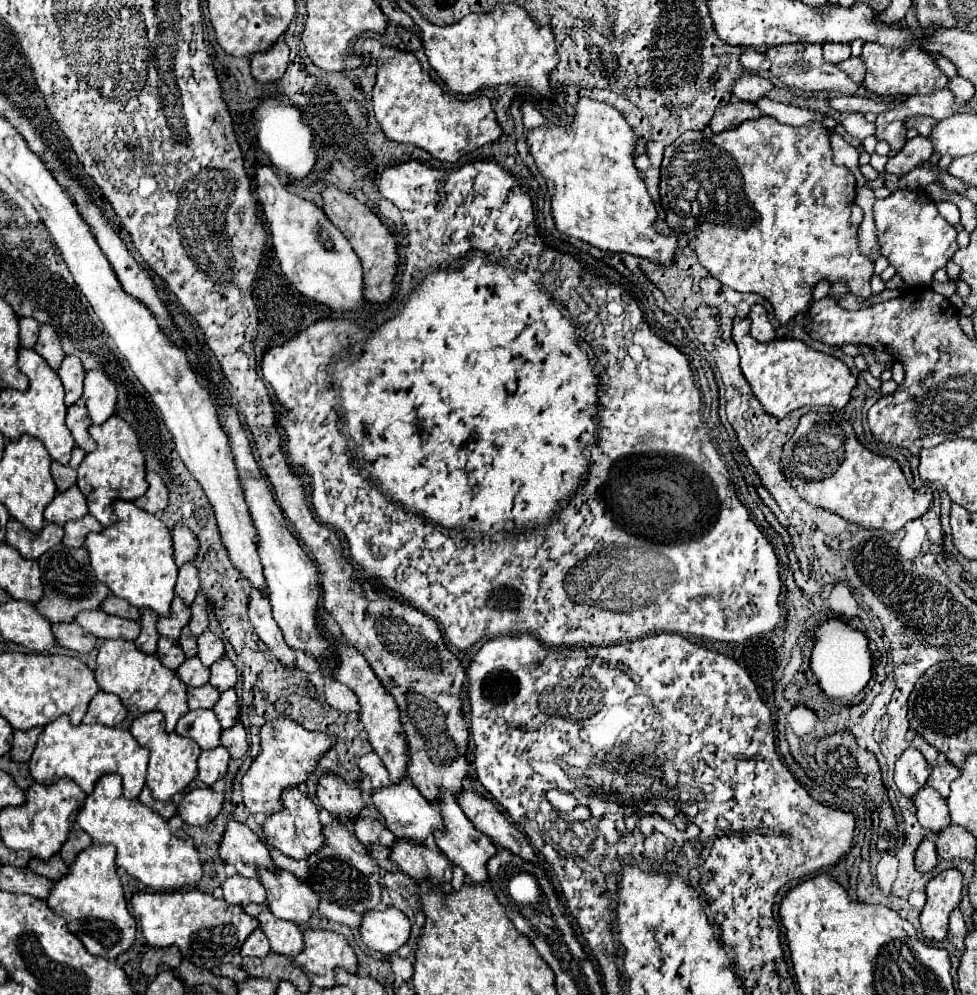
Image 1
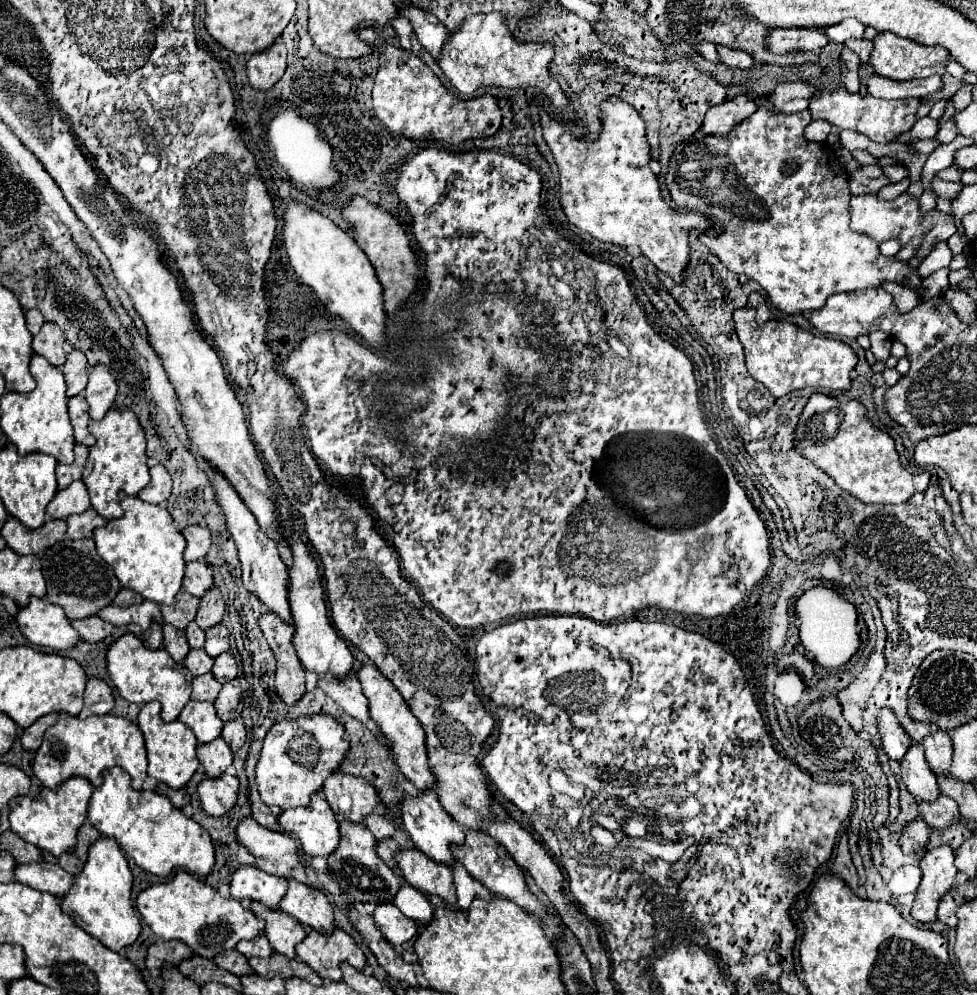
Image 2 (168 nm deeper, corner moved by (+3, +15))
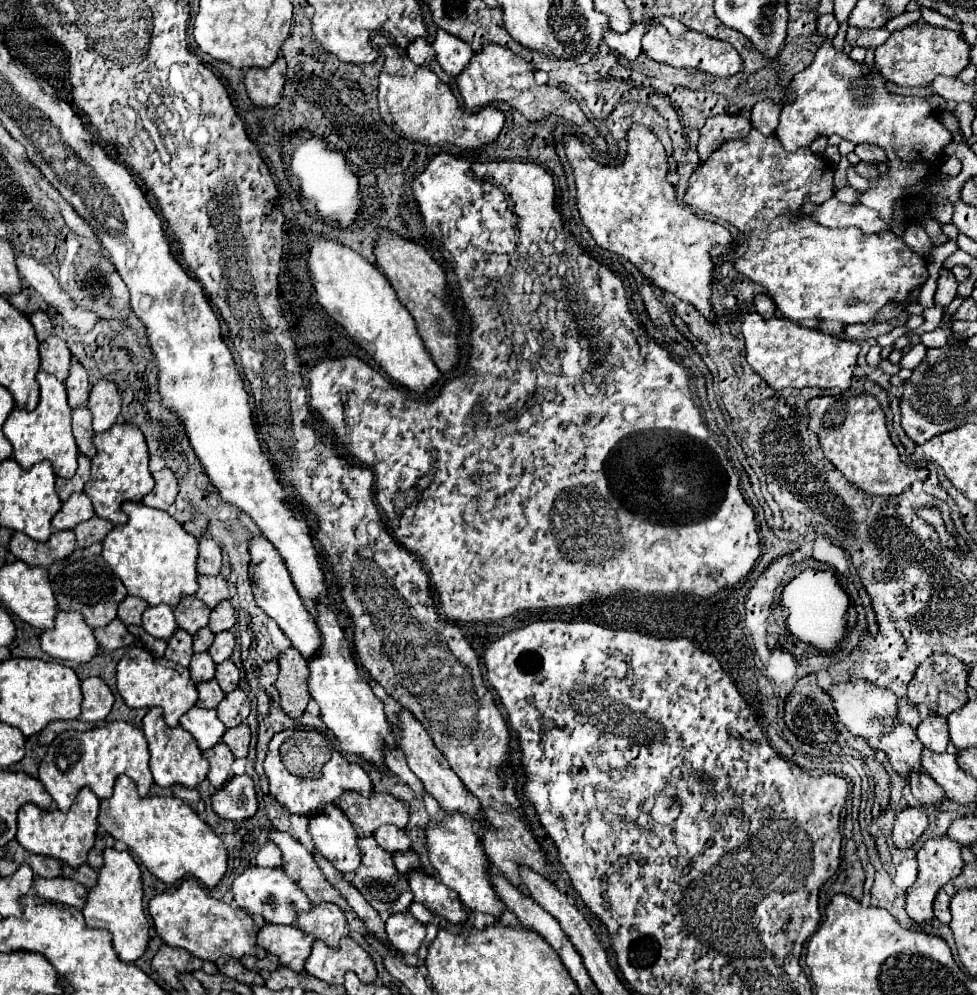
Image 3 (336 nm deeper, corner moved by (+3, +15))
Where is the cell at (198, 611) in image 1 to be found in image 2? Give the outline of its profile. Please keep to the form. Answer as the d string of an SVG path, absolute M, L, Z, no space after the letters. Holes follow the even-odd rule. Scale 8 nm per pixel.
M212 588L212 592L206 592L206 594L202 596L202 600L200 600L196 624L198 624L202 630L216 626L216 624L222 622L224 610L226 610L226 604L224 604L224 598L222 598L220 590L218 590L218 588Z

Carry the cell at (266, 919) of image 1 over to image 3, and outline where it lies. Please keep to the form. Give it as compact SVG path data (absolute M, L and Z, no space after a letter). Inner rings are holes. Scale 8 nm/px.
M264 924L258 932L258 944L280 958L280 964L292 968L294 972L304 970L304 960L310 954L314 936L306 934L304 930L296 928L296 924L290 926L278 926L278 924Z

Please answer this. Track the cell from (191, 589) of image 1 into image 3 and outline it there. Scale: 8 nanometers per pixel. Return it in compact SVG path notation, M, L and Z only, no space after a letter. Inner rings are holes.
M198 576L196 598L200 598L208 608L214 608L220 600L228 598L228 584L222 576Z

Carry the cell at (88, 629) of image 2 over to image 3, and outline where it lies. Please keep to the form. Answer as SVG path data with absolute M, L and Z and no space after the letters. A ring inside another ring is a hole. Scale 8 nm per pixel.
M114 618L104 628L96 628L94 630L94 636L96 636L98 644L102 648L108 648L108 650L118 650L118 648L130 646L134 642L134 636L128 632L126 624L120 622L118 618Z

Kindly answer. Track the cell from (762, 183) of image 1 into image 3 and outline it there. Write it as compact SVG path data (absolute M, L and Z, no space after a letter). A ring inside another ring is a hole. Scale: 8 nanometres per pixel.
M750 130L750 134L746 138L738 138L738 140L728 140L724 142L718 150L714 150L710 154L710 158L702 164L698 164L696 172L692 172L690 180L688 180L688 188L686 188L686 194L684 194L684 204L696 208L696 210L704 210L706 214L712 214L716 218L722 218L726 222L730 222L732 226L736 226L744 238L748 238L748 250L740 256L740 258L734 258L732 264L738 272L742 272L744 276L748 276L750 280L754 280L756 284L764 286L766 292L770 294L770 298L774 300L776 308L782 310L782 314L790 320L804 320L804 318L818 318L818 320L838 320L842 324L854 324L854 322L870 322L874 320L874 314L878 308L882 308L888 300L896 300L898 304L908 304L908 294L910 290L918 288L924 284L924 280L928 278L928 270L926 270L926 262L916 254L912 252L904 240L900 236L896 236L894 232L890 230L884 230L880 234L872 234L872 236L864 236L858 228L826 228L826 226L820 226L816 220L812 220L810 216L806 216L802 212L802 206L804 202L812 202L812 204L822 204L826 202L828 198L834 196L834 168L830 162L826 162L826 158L822 156L814 156L810 148L798 148L796 152L786 152L784 146L780 144L780 140L776 140L776 136L764 136L760 134L758 130ZM848 298L858 298L860 302L866 302L866 312L862 306L848 306Z

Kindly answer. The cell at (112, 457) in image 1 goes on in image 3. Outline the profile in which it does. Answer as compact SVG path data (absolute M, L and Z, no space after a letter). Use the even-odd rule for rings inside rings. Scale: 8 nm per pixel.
M122 422L114 424L108 432L94 434L94 446L98 452L92 458L92 474L88 484L84 486L84 492L90 496L96 516L106 518L112 524L124 524L128 516L120 510L122 502L138 502L142 500L142 496L146 496L146 492L154 488L154 478L148 470L148 446L144 434L136 424Z

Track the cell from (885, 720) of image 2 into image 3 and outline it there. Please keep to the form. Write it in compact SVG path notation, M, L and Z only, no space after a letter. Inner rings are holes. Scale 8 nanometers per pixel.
M850 680L850 682L842 682L838 686L832 686L828 690L828 694L834 698L834 708L838 712L840 722L854 736L862 736L866 740L880 738L882 734L892 732L894 724L898 722L898 716L896 716L896 700L898 698L890 690L878 688L878 686L868 684L864 680Z

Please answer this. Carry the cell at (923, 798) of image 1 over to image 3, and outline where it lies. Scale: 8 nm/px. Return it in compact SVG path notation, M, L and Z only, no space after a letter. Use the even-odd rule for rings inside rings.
M896 724L896 728L890 734L884 734L878 740L876 748L886 752L886 756L892 762L892 768L902 778L908 778L912 772L924 774L924 768L920 764L924 746L920 744L916 732L908 724Z

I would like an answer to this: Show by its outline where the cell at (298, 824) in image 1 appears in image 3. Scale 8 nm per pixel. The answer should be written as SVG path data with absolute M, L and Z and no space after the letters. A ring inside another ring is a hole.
M328 804L322 812L318 812L316 816L308 818L308 832L316 844L316 850L334 866L338 868L342 874L346 872L354 872L360 864L360 848L356 844L358 834L354 830L354 826L350 824L350 820L344 816L344 812L336 806L336 804Z

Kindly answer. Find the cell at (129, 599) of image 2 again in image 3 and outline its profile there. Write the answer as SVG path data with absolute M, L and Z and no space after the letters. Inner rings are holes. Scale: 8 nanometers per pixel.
M126 596L120 606L118 606L118 618L130 626L130 624L140 624L142 620L142 612L146 608L146 600L140 600L138 596Z

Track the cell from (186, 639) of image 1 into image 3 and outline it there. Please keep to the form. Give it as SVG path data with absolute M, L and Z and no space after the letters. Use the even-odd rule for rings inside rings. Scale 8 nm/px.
M200 628L200 632L196 632L192 640L194 640L194 652L206 652L214 640L214 634L208 628Z

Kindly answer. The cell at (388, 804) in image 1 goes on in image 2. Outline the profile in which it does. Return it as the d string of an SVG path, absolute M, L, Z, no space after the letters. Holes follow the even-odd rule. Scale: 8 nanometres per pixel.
M436 790L422 792L420 798L406 796L406 800L402 804L402 822L404 822L404 828L408 830L412 842L416 844L416 848L422 854L426 854L430 860L434 860L438 864L444 864L444 866L452 866L456 862L452 852L450 852L450 844L456 844L456 846L464 844L466 830L460 828L458 822L442 808Z

